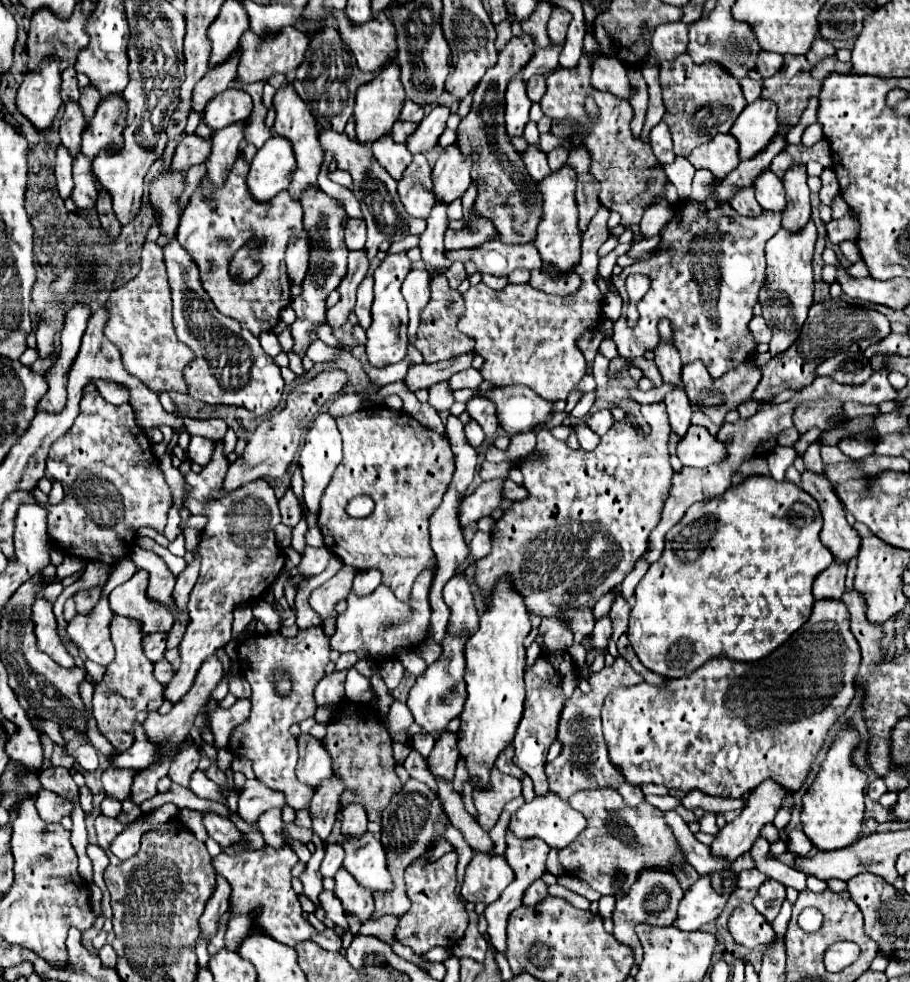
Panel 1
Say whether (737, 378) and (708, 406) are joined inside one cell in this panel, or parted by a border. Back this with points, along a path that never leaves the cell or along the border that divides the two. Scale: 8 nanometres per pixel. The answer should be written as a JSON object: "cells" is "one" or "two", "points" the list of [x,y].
{"cells":"one","points":[[724,397]]}

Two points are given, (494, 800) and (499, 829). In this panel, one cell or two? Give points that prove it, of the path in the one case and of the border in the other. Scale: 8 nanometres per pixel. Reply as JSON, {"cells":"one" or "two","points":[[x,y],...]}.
{"cells":"two","points":[[488,832],[498,822],[506,803],[509,803],[511,800],[520,799]]}

